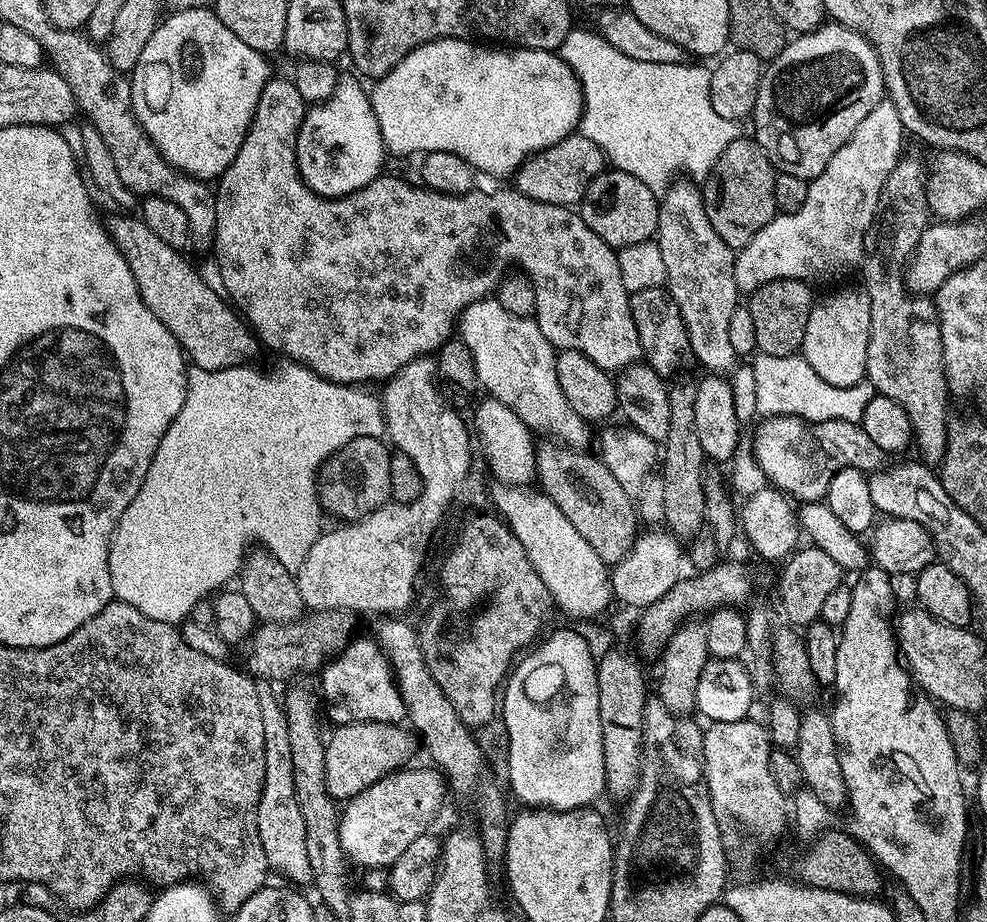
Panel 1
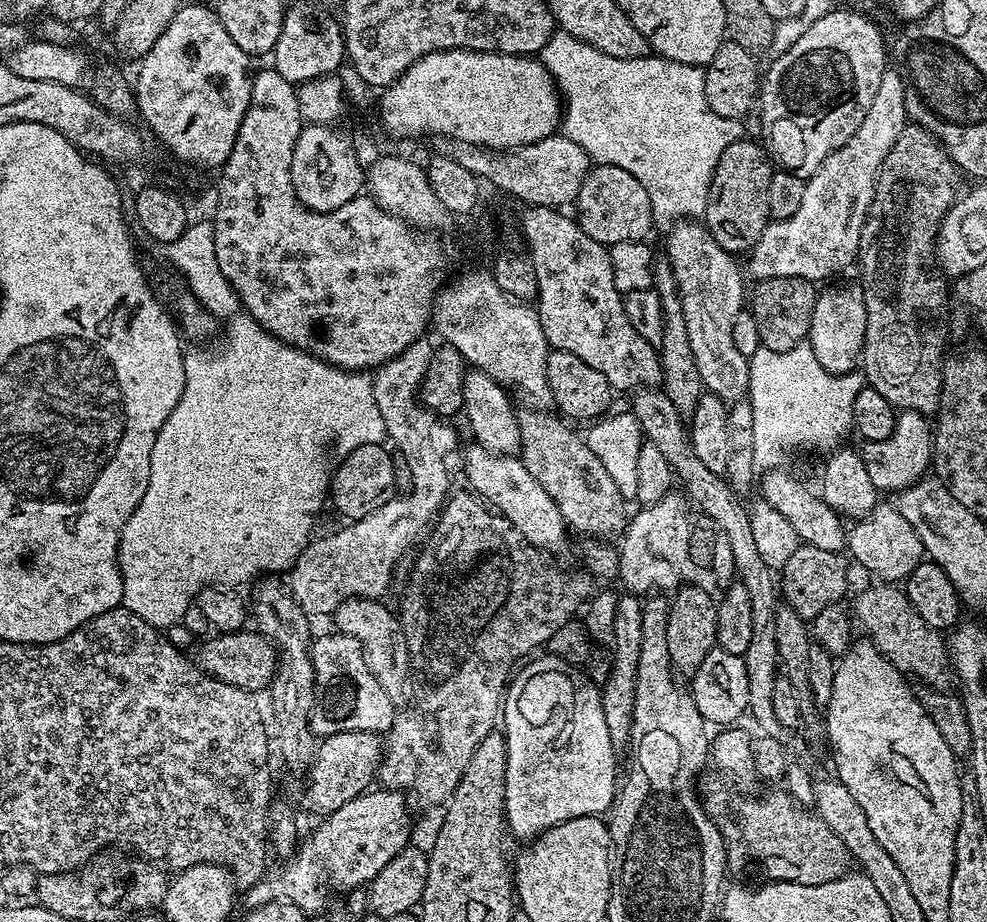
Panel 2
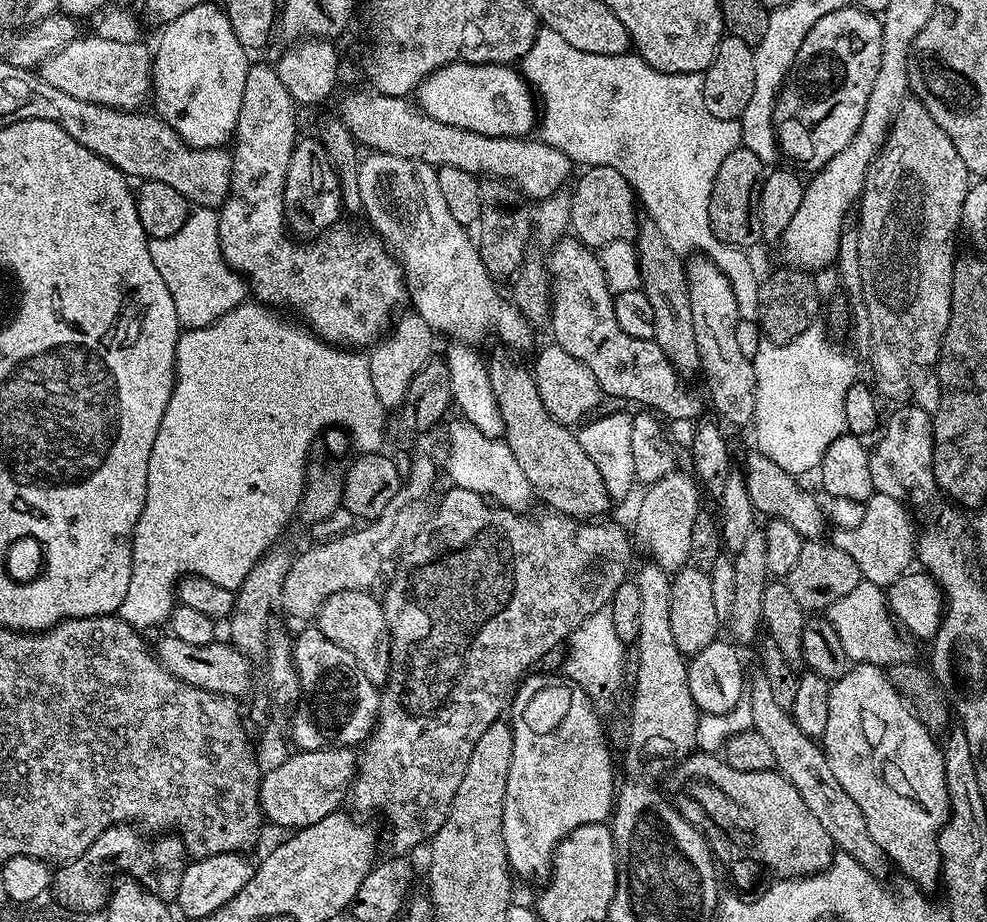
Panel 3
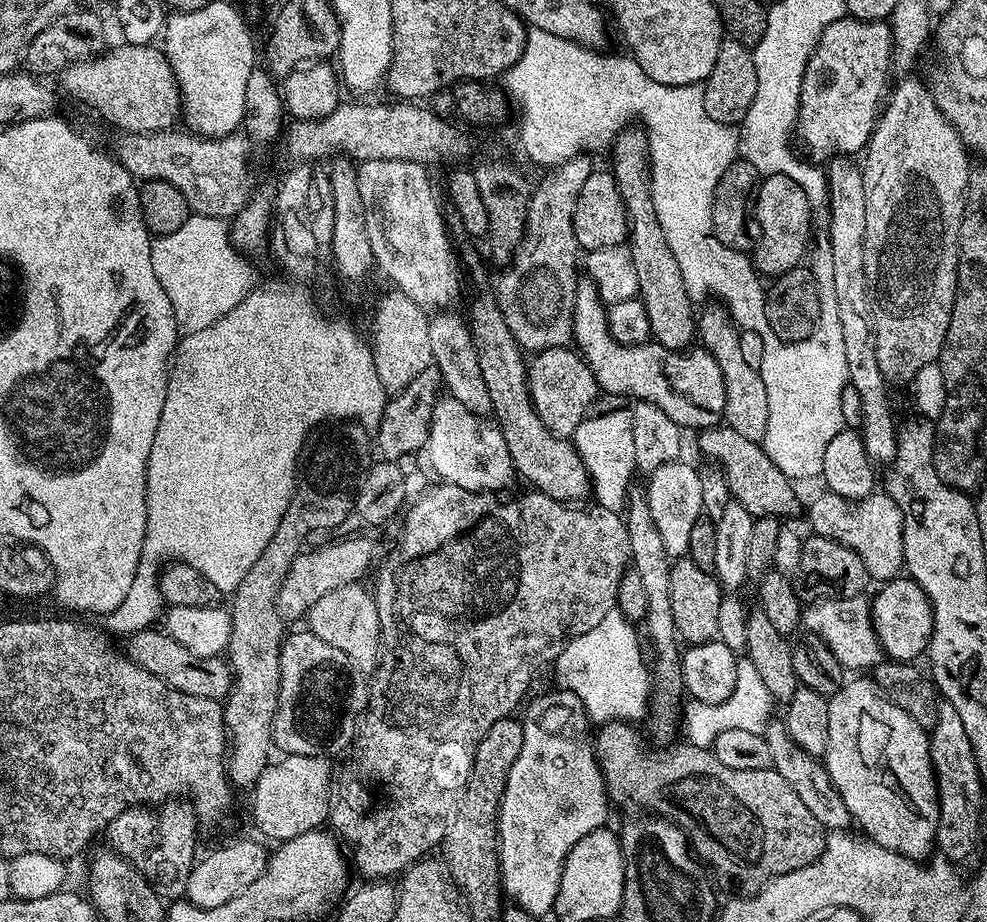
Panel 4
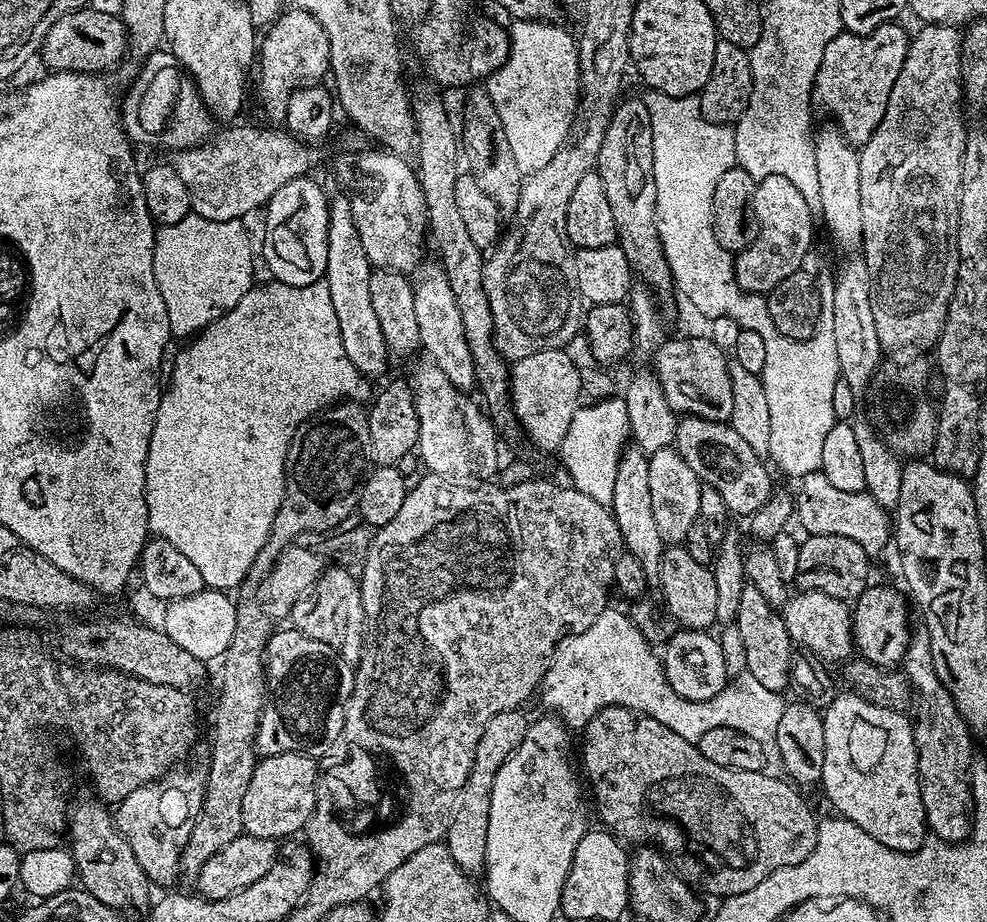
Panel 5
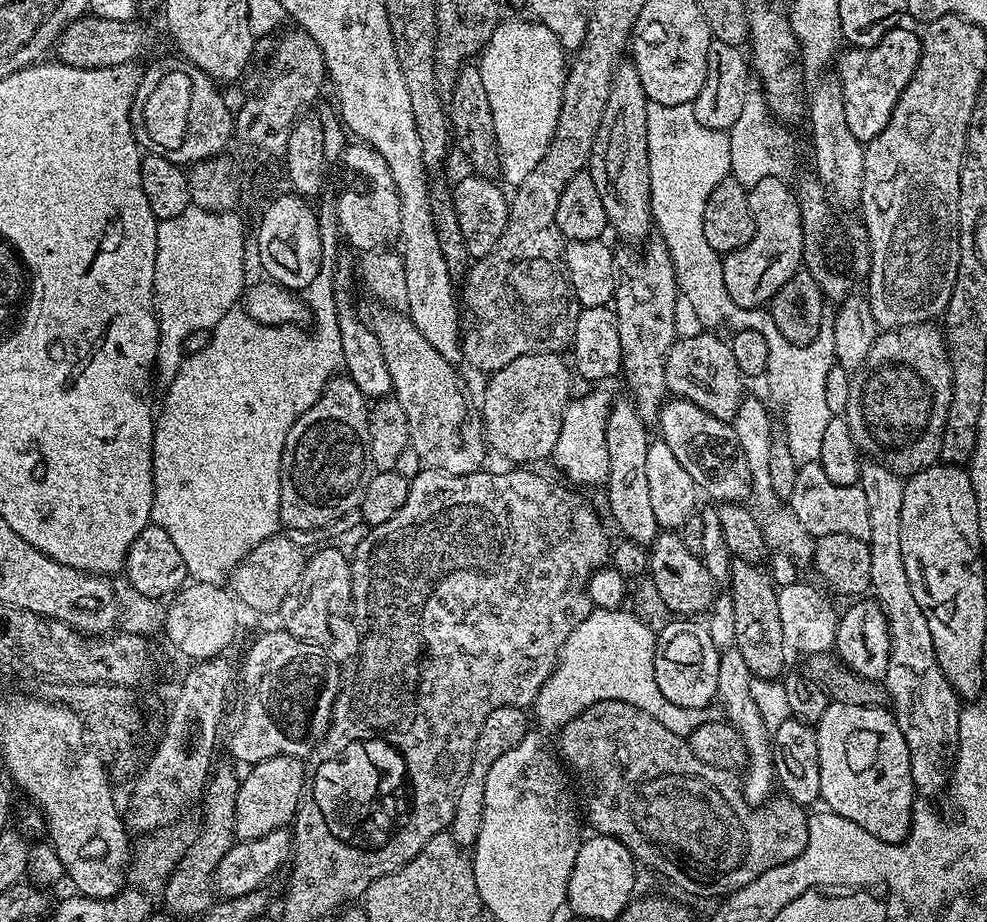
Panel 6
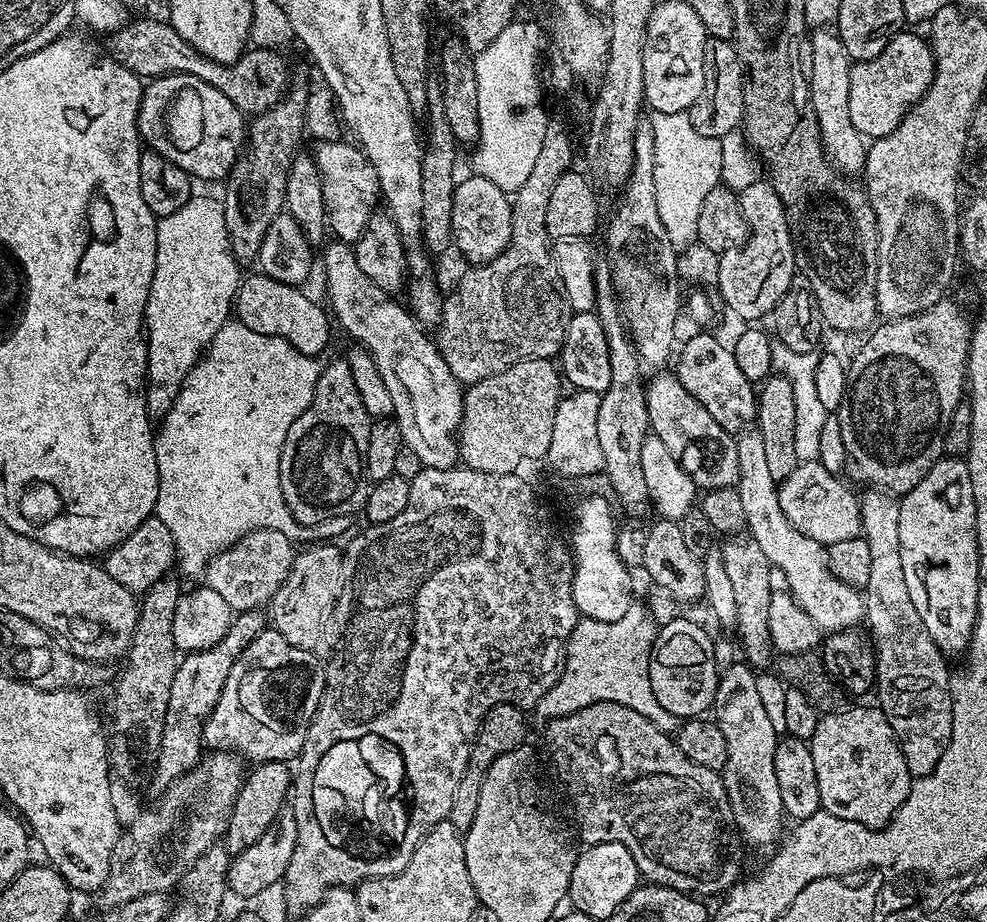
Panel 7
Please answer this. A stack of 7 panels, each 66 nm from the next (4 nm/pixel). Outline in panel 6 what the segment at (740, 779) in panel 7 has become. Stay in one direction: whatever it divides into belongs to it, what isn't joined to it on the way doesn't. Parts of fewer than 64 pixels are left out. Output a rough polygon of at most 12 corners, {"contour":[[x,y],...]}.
{"contour":[[742,650],[721,651],[718,704],[748,748],[742,787],[759,806],[774,792],[774,752]]}

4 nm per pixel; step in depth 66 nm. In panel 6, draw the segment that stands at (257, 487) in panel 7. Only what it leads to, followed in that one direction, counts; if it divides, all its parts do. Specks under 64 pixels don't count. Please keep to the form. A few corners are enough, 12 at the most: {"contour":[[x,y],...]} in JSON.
{"contour":[[340,179],[312,332],[227,312],[167,385],[151,523],[193,581],[281,527],[290,426],[343,356]]}

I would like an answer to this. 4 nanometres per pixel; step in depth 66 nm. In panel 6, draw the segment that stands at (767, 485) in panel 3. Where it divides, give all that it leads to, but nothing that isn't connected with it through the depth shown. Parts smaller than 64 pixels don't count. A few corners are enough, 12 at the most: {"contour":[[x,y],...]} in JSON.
{"contour":[[667,399],[660,438],[715,503],[752,479],[738,434],[689,400]]}

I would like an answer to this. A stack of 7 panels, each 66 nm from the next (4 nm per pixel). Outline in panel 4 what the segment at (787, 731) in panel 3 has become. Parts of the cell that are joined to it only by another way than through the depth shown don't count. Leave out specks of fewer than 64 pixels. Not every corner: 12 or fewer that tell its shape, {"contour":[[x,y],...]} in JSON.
{"contour":[[783,723],[762,735],[772,767],[826,830],[851,829],[823,763]]}

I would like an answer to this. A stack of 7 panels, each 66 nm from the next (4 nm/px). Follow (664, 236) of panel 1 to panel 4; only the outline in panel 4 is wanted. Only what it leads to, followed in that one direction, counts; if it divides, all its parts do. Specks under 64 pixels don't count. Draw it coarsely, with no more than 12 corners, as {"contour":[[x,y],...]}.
{"contour":[[723,306],[698,316],[698,340],[726,388],[723,423],[763,441],[766,387],[738,350]]}

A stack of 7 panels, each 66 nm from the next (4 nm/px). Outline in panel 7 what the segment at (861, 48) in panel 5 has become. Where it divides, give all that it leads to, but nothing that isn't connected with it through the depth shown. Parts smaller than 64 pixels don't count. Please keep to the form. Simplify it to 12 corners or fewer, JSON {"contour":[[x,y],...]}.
{"contour":[[901,30],[850,70],[850,118],[890,134],[936,73],[927,39]]}

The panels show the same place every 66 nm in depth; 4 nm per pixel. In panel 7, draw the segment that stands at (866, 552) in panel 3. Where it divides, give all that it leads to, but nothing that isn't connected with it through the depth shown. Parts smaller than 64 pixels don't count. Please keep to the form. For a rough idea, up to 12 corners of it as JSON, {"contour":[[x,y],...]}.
{"contour":[[817,459],[778,484],[782,514],[825,546],[862,532],[861,497]]}

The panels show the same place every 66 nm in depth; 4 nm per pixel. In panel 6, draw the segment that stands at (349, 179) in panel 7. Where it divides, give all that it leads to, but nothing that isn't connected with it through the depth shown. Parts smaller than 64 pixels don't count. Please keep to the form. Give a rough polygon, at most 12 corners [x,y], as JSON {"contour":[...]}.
{"contour":[[352,142],[360,176],[337,199],[341,237],[361,253],[400,235],[400,196],[386,158]]}

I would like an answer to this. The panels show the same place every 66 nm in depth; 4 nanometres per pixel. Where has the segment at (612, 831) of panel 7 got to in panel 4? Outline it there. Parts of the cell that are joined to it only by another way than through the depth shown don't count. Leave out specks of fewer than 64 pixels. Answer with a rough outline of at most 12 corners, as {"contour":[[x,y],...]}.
{"contour":[[595,729],[609,797],[677,824],[740,898],[826,829],[773,767]]}

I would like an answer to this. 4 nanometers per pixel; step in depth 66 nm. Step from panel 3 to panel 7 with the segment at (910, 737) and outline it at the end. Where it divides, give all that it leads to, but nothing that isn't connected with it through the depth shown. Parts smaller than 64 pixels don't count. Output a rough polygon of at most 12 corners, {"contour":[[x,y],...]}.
{"contour":[[879,707],[821,715],[823,811],[883,828],[914,778]]}

